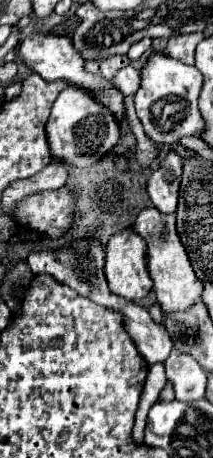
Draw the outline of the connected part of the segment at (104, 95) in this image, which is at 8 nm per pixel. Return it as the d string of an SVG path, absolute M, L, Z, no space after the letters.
M32 34L30 38L26 38L26 40L20 44L20 56L22 56L24 64L26 64L30 70L38 72L44 80L48 80L48 82L66 80L68 86L86 90L90 96L94 96L94 100L100 100L102 106L106 106L106 108L114 114L114 118L118 120L120 126L126 124L126 108L124 108L124 96L122 96L122 92L118 92L118 88L116 88L110 80L106 80L104 76L86 72L84 60L82 60L82 56L78 54L78 50L74 50L74 44L72 44L70 38L66 38L66 36Z

